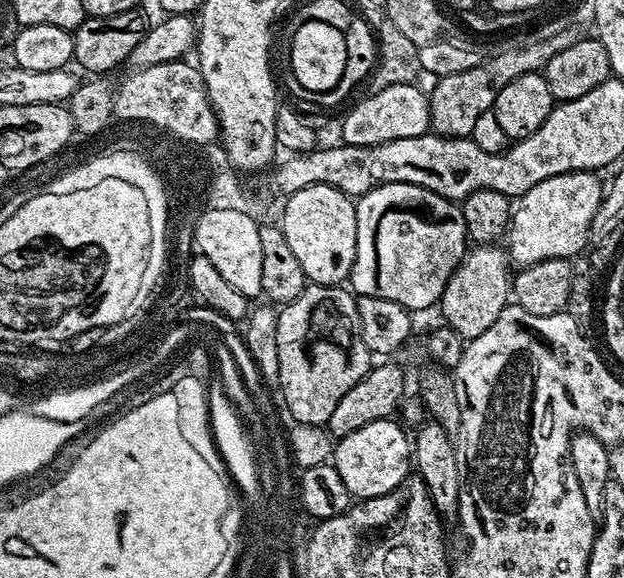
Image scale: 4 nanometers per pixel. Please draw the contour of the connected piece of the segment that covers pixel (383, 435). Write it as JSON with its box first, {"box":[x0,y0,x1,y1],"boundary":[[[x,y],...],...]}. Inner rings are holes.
{"box":[333,418,413,501],"boundary":[[[388,418],[369,422],[369,426],[361,426],[361,430],[353,430],[353,434],[338,437],[334,445],[333,463],[337,474],[341,474],[341,482],[345,482],[345,490],[356,501],[369,498],[381,498],[381,494],[389,494],[401,486],[401,482],[413,468],[413,444],[403,433],[404,425],[398,419]]]}

